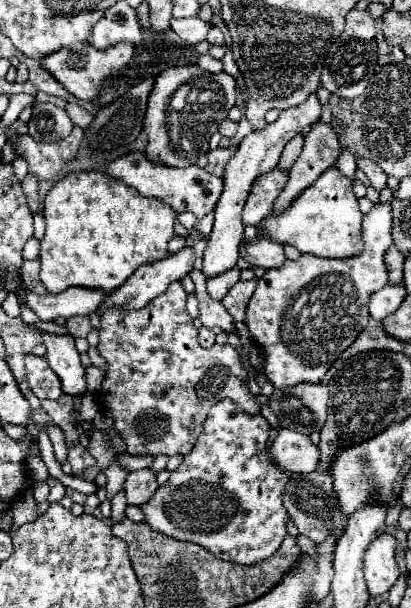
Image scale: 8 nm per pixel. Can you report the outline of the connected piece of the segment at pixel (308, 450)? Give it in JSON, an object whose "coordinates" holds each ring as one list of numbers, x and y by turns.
{"coordinates":[[289,428,279,430,279,436,271,446,271,454,281,468,299,474,309,474,317,470,321,456,319,448,309,440,309,436,293,432]]}

